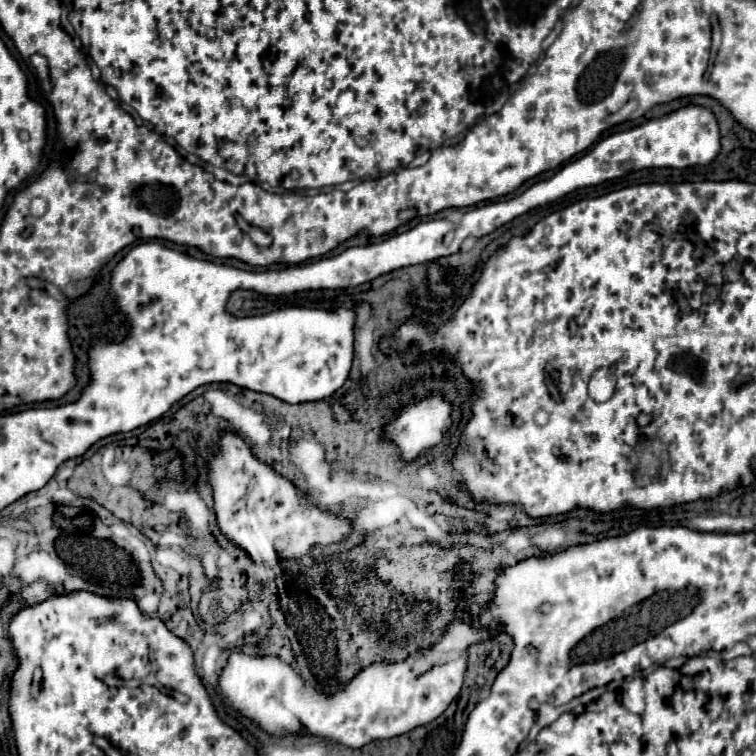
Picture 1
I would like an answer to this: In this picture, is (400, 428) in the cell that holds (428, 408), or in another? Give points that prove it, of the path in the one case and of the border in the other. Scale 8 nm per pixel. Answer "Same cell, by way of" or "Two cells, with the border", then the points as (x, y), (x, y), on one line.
Same cell, by way of (399, 426)

